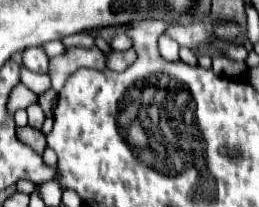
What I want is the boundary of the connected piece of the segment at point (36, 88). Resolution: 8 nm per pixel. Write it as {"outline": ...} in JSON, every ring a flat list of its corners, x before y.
{"outline":[[22,67,20,70,21,82,31,89,37,96,51,88,51,80,48,74,36,74]]}

